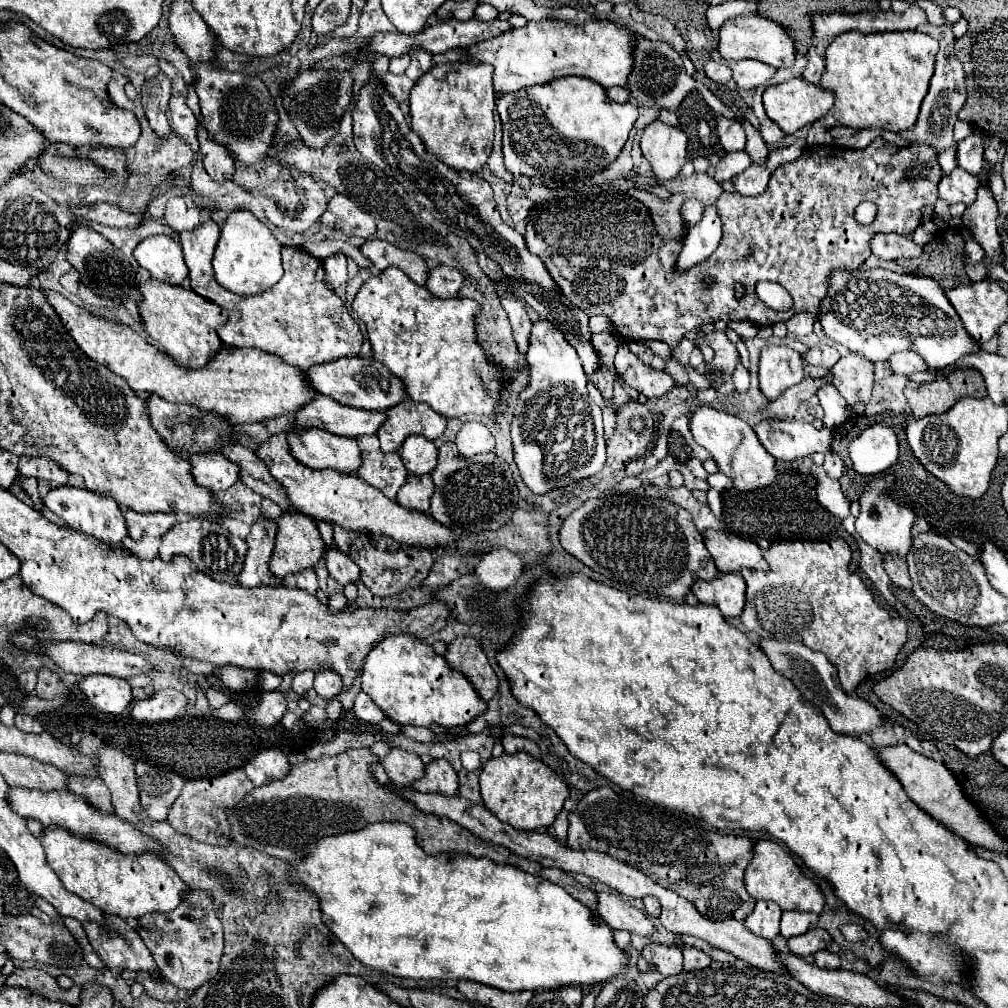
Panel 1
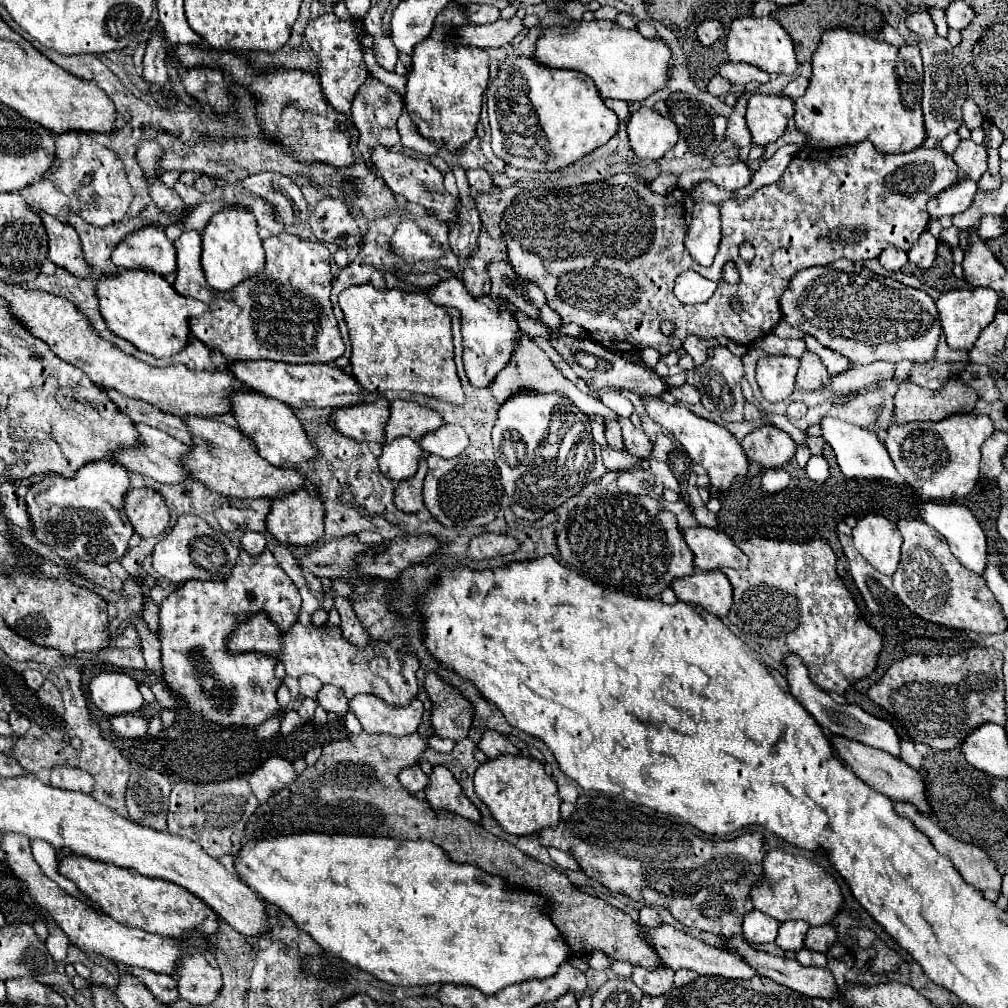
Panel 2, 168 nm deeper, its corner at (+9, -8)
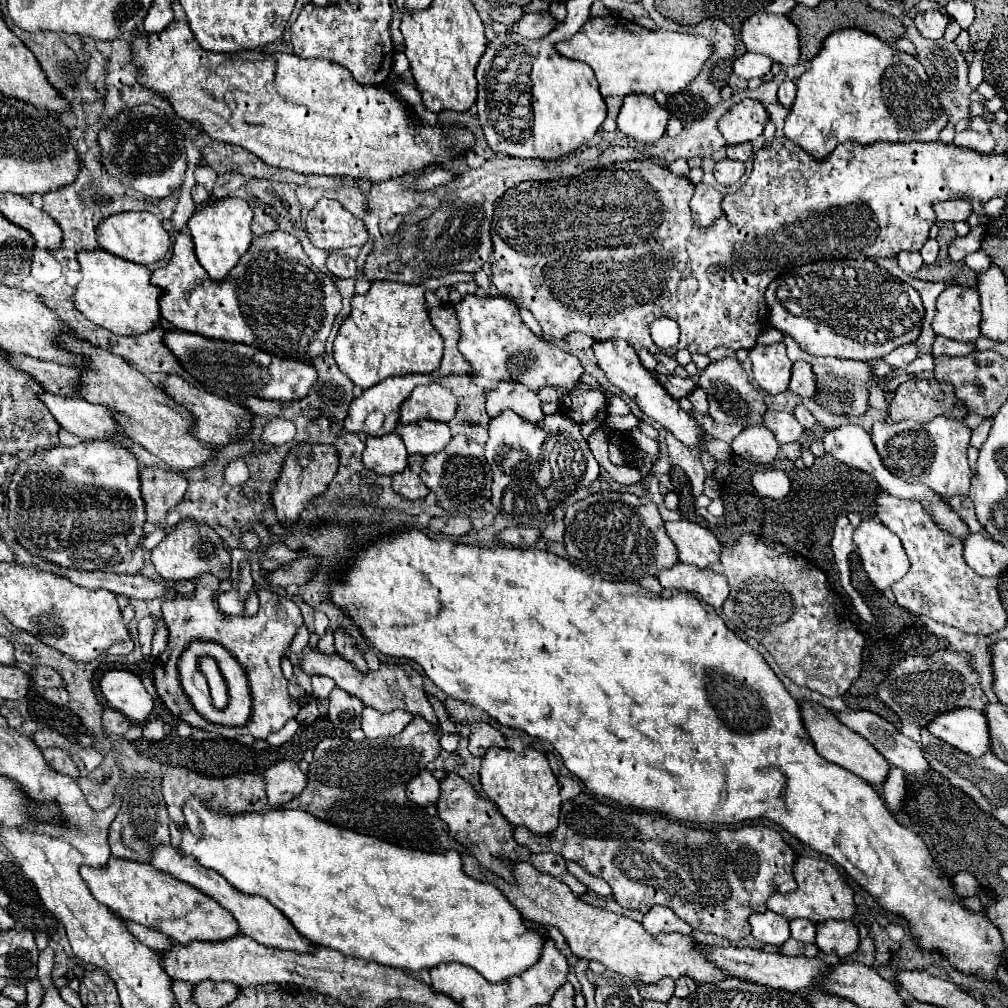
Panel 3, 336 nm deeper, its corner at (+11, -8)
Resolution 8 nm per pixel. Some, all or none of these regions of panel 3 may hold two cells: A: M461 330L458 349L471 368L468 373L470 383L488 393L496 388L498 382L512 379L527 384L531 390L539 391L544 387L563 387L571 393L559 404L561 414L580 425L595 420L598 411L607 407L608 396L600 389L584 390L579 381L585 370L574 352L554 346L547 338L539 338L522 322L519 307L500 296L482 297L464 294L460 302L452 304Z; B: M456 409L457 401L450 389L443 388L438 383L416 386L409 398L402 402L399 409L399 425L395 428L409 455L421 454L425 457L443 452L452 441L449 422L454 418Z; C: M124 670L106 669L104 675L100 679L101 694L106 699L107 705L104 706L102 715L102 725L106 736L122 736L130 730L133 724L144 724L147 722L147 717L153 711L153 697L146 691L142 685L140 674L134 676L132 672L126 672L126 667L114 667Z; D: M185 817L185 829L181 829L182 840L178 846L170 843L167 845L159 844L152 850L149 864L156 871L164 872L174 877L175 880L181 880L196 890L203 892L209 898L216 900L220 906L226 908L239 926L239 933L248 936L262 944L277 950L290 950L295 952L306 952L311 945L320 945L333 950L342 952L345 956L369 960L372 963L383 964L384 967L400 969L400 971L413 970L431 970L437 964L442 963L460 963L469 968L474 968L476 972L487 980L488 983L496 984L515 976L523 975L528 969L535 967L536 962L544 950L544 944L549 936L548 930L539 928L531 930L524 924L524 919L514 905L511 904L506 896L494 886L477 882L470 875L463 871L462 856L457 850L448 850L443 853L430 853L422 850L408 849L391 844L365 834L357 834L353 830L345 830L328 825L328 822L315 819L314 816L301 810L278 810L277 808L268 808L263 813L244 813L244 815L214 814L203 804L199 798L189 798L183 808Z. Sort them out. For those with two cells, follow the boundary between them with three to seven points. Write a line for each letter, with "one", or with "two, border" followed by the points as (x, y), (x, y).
A: one
B: two, border (448, 423), (436, 419), (419, 419), (414, 422), (399, 424)
C: two, border (106, 706), (121, 711), (133, 723)
D: two, border (176, 847), (204, 867), (217, 871), (237, 890), (261, 895), (311, 944)

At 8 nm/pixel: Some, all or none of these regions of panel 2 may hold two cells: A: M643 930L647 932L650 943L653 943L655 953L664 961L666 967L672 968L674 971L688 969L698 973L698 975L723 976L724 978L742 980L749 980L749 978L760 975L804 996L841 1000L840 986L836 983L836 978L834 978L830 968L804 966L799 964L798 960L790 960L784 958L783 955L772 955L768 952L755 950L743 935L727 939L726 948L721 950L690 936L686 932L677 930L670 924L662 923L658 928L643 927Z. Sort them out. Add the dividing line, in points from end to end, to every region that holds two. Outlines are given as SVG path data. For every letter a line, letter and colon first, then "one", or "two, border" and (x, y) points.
A: two, border (726, 948), (739, 953), (759, 974)

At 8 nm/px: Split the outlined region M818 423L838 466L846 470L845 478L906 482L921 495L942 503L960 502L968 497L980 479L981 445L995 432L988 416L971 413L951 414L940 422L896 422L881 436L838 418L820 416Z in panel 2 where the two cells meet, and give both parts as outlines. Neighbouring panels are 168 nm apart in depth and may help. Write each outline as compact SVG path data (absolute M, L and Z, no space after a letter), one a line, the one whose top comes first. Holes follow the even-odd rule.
M951 414L944 420L940 420L940 422L924 422L924 421L914 421L907 422L904 424L894 423L890 425L884 433L881 434L882 441L884 443L884 447L887 448L888 454L892 459L892 463L894 464L896 470L898 470L899 475L901 475L904 482L908 484L909 487L913 489L918 489L921 495L925 497L930 497L930 499L934 499L936 501L941 501L942 503L953 503L960 502L964 497L968 497L971 490L973 490L975 484L980 479L979 469L980 469L980 460L981 460L981 445L984 441L987 441L989 436L991 436L995 432L995 426L992 425L992 420L988 418L986 415L972 415L969 414Z
M820 416L818 423L823 431L825 443L830 445L834 452L838 466L842 466L842 470L846 470L845 478L851 480L879 479L889 480L889 482L893 483L904 483L904 479L899 475L898 470L892 463L887 448L884 447L880 434L833 417Z

